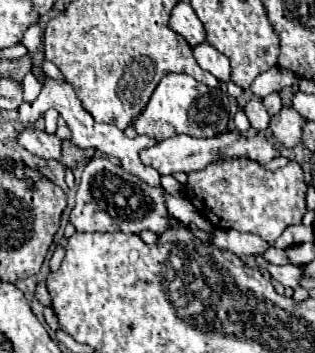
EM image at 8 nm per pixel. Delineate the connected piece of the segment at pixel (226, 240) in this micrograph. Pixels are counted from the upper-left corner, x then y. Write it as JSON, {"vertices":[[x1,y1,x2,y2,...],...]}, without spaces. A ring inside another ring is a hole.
{"vertices":[[219,229,213,235,213,243,226,251,231,251,239,257,265,253,271,245,257,235,251,233,239,233,235,229]]}

